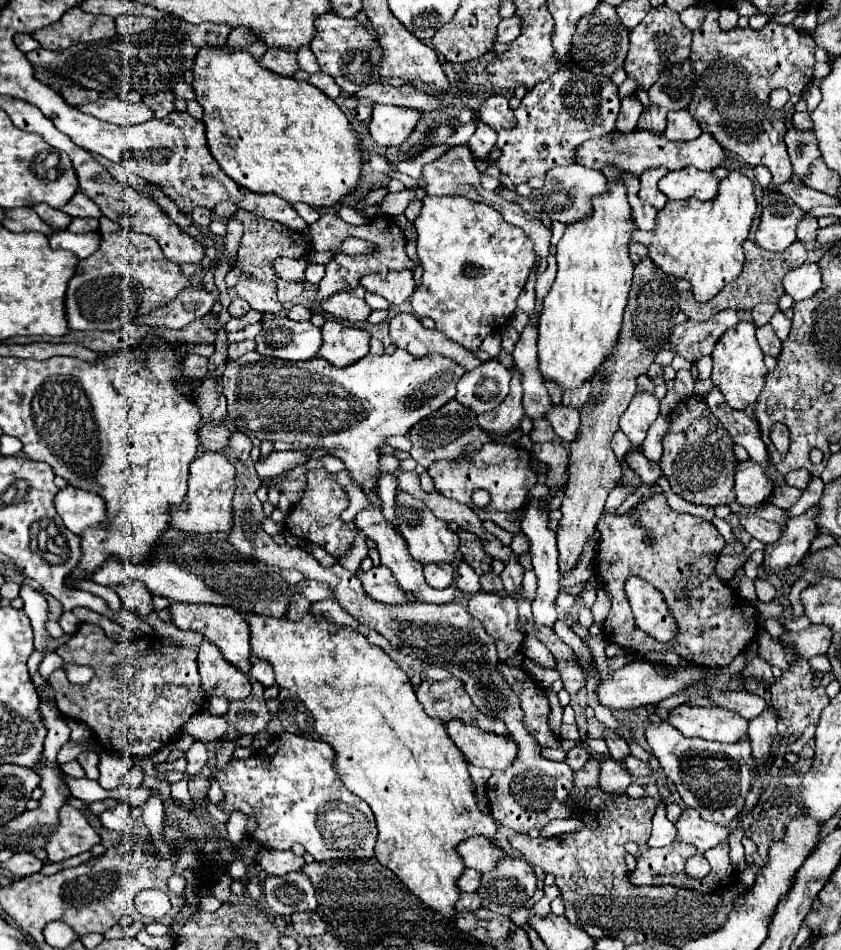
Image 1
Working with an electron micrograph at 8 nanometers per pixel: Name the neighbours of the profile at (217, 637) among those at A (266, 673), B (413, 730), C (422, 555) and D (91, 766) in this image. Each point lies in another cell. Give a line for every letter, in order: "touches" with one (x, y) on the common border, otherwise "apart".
A: touches (250, 664)
B: touches (249, 633)
C: apart
D: apart

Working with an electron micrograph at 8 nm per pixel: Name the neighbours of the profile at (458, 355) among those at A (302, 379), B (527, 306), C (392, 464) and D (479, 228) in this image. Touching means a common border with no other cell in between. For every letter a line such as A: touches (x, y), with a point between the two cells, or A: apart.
A: touches (432, 354)
B: apart
C: apart
D: touches (454, 340)

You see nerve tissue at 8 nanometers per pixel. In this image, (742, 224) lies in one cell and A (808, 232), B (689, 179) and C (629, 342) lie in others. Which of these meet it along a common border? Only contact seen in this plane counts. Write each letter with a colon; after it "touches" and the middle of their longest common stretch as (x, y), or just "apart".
A: apart
B: touches (698, 198)
C: touches (661, 269)

